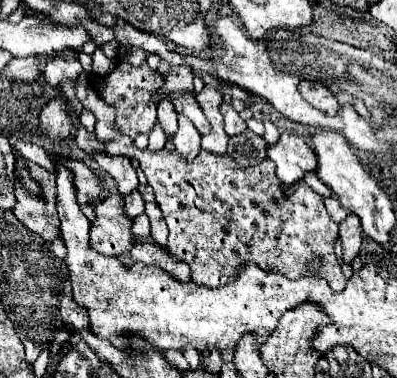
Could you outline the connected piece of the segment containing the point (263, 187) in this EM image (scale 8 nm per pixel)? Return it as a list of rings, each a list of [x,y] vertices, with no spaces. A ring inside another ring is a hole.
[[[136,150],[134,158],[140,162],[148,184],[154,188],[156,204],[160,206],[170,228],[166,250],[174,258],[180,258],[190,266],[192,282],[218,288],[234,280],[234,272],[238,266],[254,262],[260,264],[260,268],[264,270],[274,270],[288,278],[300,278],[306,274],[326,278],[330,288],[336,292],[346,288],[348,280],[342,274],[340,262],[334,252],[334,244],[338,240],[338,224],[328,216],[324,208],[324,198],[318,196],[304,180],[292,186],[282,184],[276,176],[276,166],[272,164],[272,160],[264,160],[254,168],[242,168],[228,154],[216,156],[206,150],[202,150],[194,162],[186,162],[176,150],[168,154],[162,154],[162,150],[150,154],[146,152],[150,150]],[[314,260],[320,262],[320,270],[316,272],[308,270],[308,264]]]

